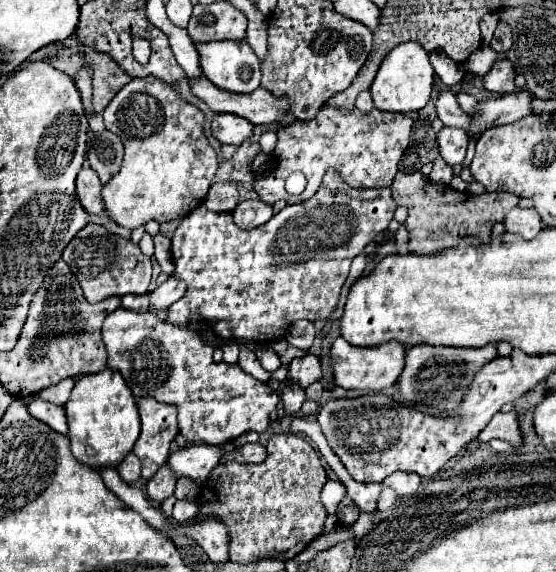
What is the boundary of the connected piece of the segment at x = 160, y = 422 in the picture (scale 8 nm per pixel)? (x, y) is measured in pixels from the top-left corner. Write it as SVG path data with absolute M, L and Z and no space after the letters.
M149 397L139 399L137 407L141 415L141 435L133 445L133 453L141 459L141 477L151 479L157 467L167 461L169 445L179 433L177 407Z

